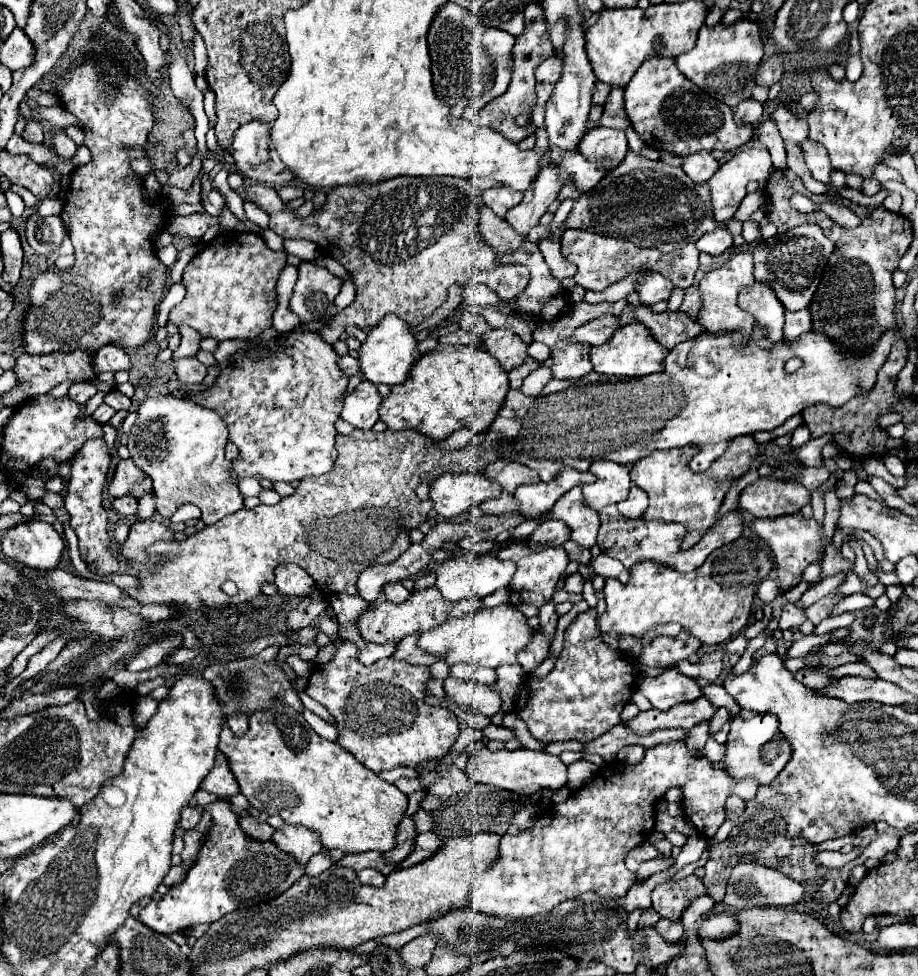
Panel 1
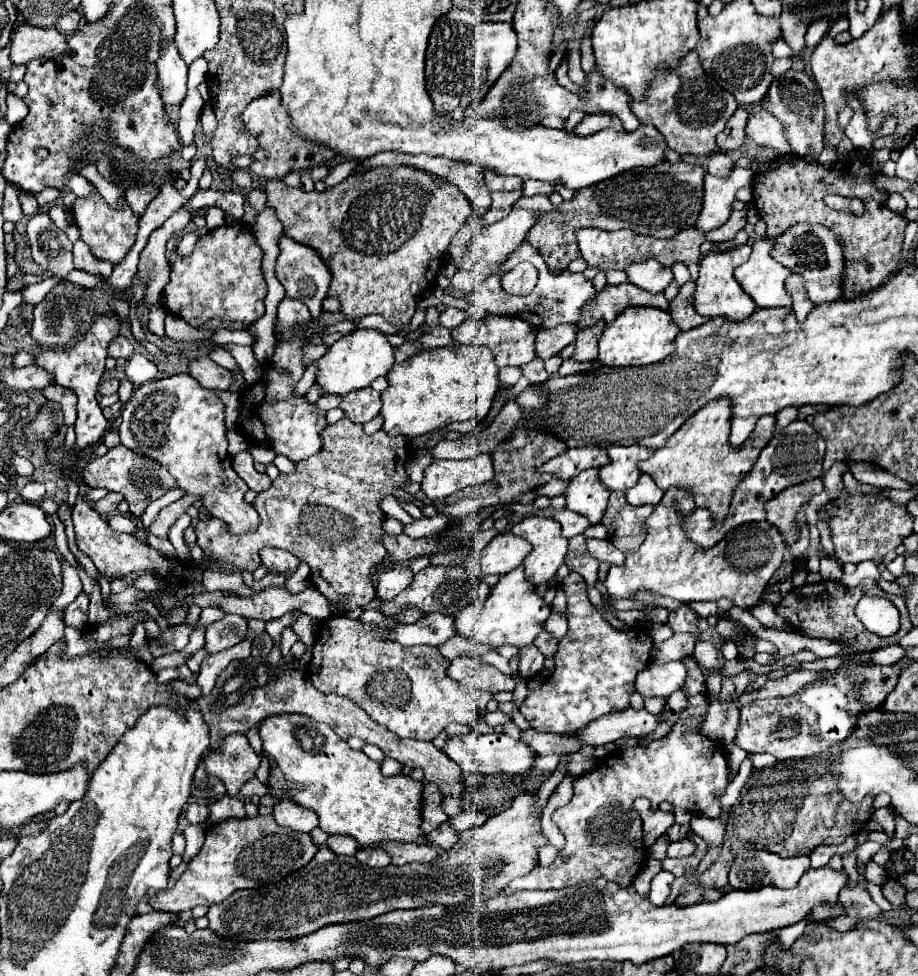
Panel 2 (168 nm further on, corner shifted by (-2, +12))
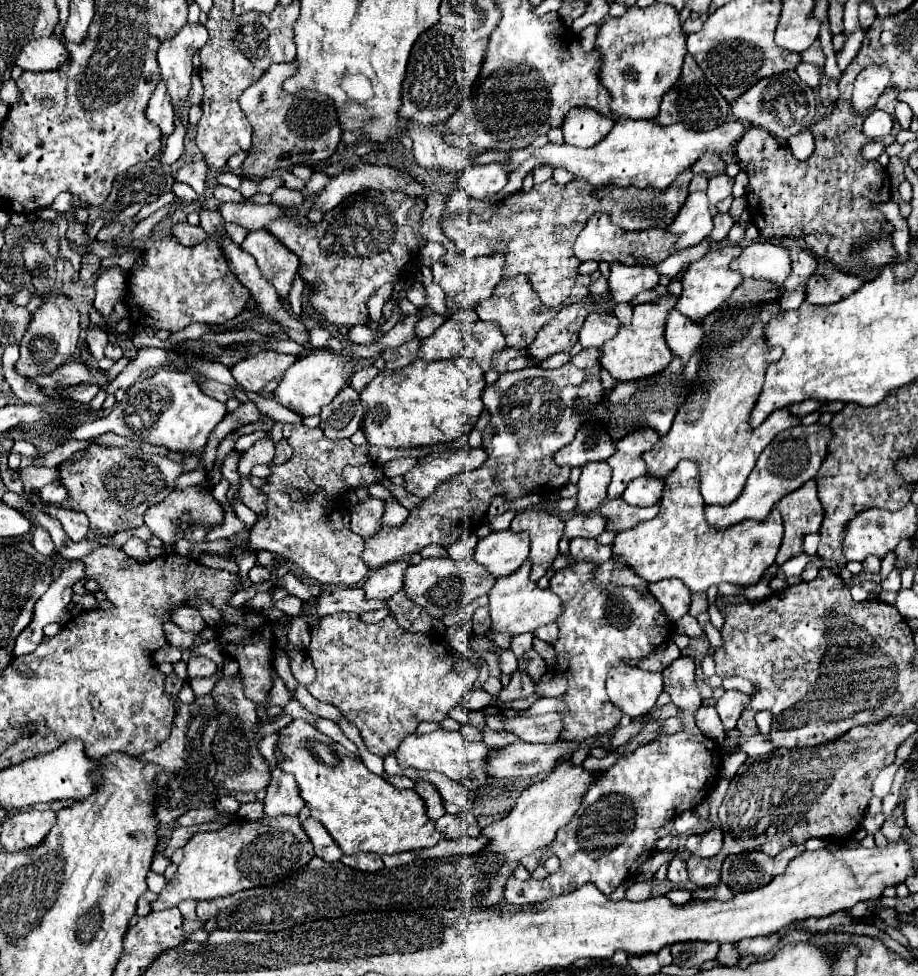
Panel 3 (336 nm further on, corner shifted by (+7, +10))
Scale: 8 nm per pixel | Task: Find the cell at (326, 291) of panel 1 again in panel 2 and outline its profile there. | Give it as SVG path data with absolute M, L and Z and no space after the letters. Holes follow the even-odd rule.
M287 236L279 238L279 252L281 254L277 256L275 274L285 288L285 296L293 298L293 300L301 300L309 308L313 320L321 318L321 312L323 312L321 302L323 302L323 298L327 294L327 288L329 288L329 282L331 282L329 268L325 268L323 260L317 258L317 254L311 248L305 248L301 244L297 244L295 240L289 240Z

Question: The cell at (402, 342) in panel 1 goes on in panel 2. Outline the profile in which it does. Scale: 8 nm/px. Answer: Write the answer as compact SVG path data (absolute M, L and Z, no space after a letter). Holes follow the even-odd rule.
M359 328L353 330L351 334L343 336L335 344L329 346L329 350L317 360L317 378L315 384L321 390L321 396L345 396L353 390L367 388L375 378L385 376L389 368L395 364L393 362L393 346L387 342L385 334L379 330L367 330Z

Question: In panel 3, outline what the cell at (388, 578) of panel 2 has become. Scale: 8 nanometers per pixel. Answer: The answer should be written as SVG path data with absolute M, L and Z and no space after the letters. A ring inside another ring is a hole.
M398 560L370 574L362 586L366 592L366 598L368 600L388 600L390 596L394 596L398 590L402 590L406 568L408 568L408 562Z

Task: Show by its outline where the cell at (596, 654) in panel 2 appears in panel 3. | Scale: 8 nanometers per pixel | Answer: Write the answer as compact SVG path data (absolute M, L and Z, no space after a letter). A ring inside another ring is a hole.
M580 562L572 568L558 570L550 578L550 590L560 596L564 606L564 612L556 620L560 638L552 646L556 652L556 670L562 670L568 680L568 690L560 696L560 700L568 706L568 712L560 714L564 722L560 738L564 740L584 740L620 724L622 714L608 700L604 690L608 670L628 664L628 660L646 658L656 644L670 638L672 626L652 594L614 584L600 588L592 580L592 570L592 562Z

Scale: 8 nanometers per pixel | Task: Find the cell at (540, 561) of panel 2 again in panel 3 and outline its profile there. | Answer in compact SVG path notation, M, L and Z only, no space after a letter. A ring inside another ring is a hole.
M526 510L512 520L512 532L526 532L530 536L530 578L538 582L558 556L558 542L562 538L564 522L548 510Z

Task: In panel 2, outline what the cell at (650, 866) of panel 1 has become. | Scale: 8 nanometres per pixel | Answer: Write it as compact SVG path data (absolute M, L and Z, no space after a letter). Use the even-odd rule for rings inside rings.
M683 838L679 842L671 842L669 844L669 850L667 850L667 856L669 858L687 858L695 852L695 844L689 840L689 838Z

